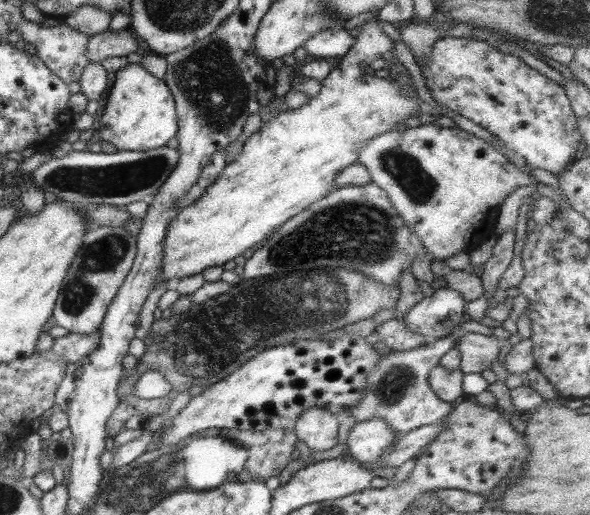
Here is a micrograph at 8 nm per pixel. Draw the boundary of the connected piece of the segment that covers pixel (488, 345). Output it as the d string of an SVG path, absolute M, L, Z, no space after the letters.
M460 332L454 348L461 355L458 369L468 374L491 369L491 362L497 357L500 350L506 349L506 346L493 336Z

